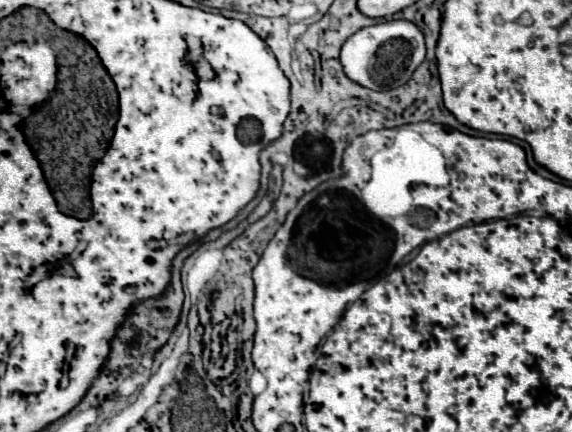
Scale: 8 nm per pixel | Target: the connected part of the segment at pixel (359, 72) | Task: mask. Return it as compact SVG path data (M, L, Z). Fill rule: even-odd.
M388 19L378 25L370 25L356 31L344 43L340 53L344 73L352 81L374 91L388 91L404 85L412 77L414 69L424 61L424 57L424 35L412 21L406 19Z

